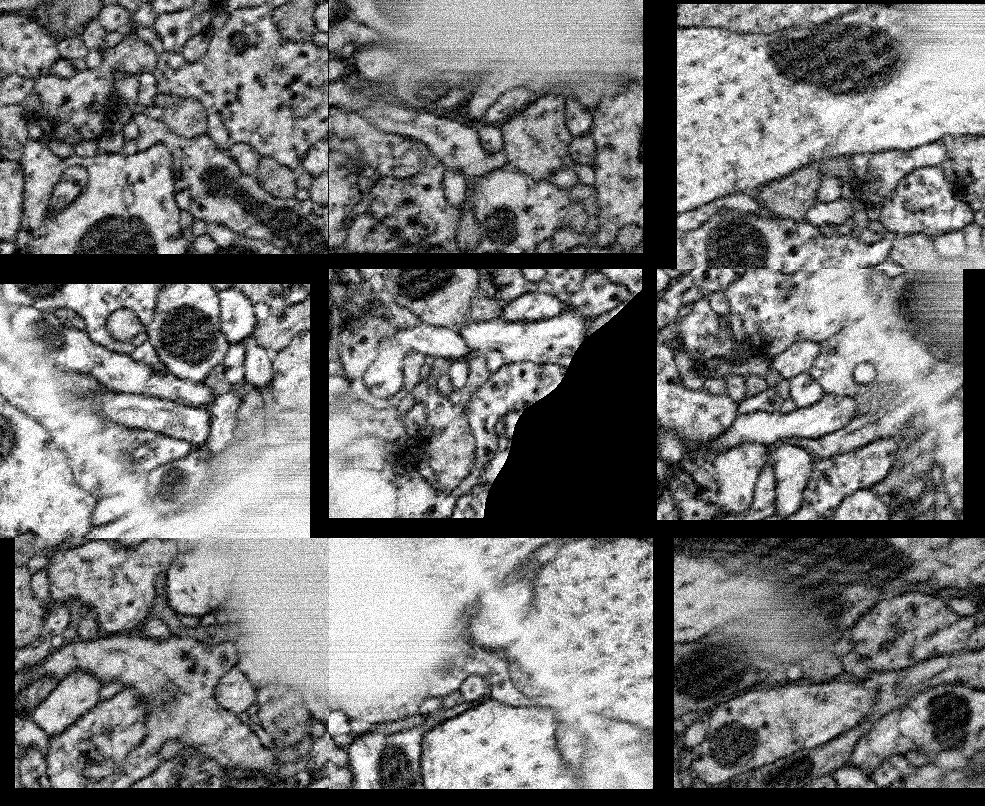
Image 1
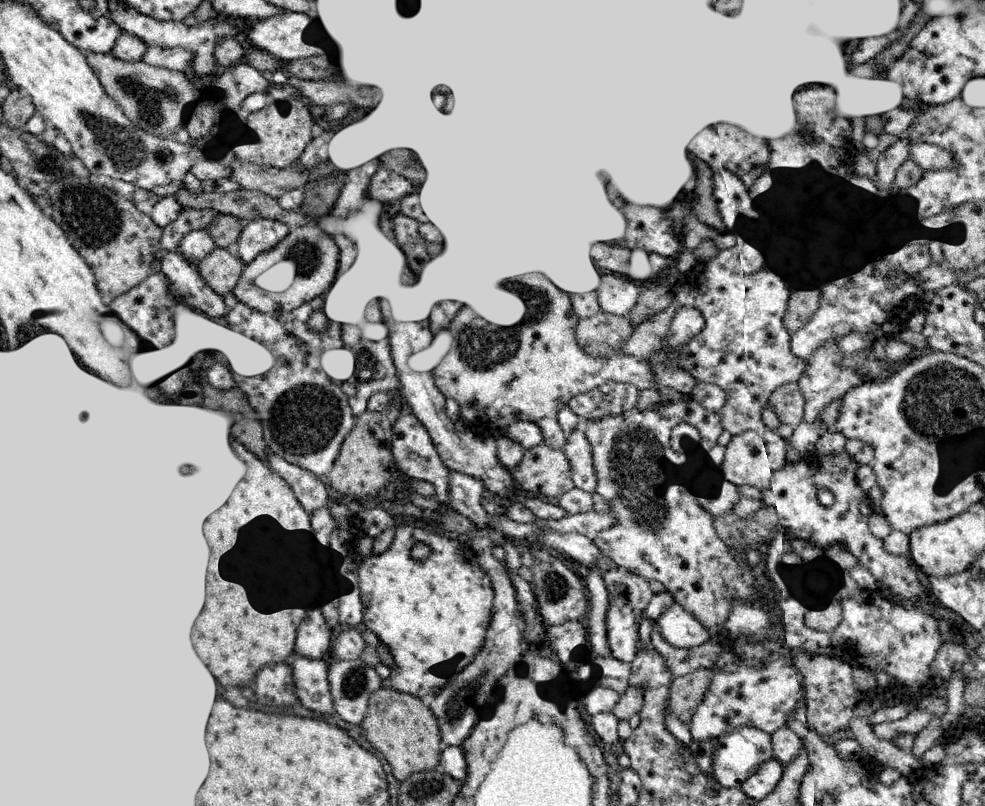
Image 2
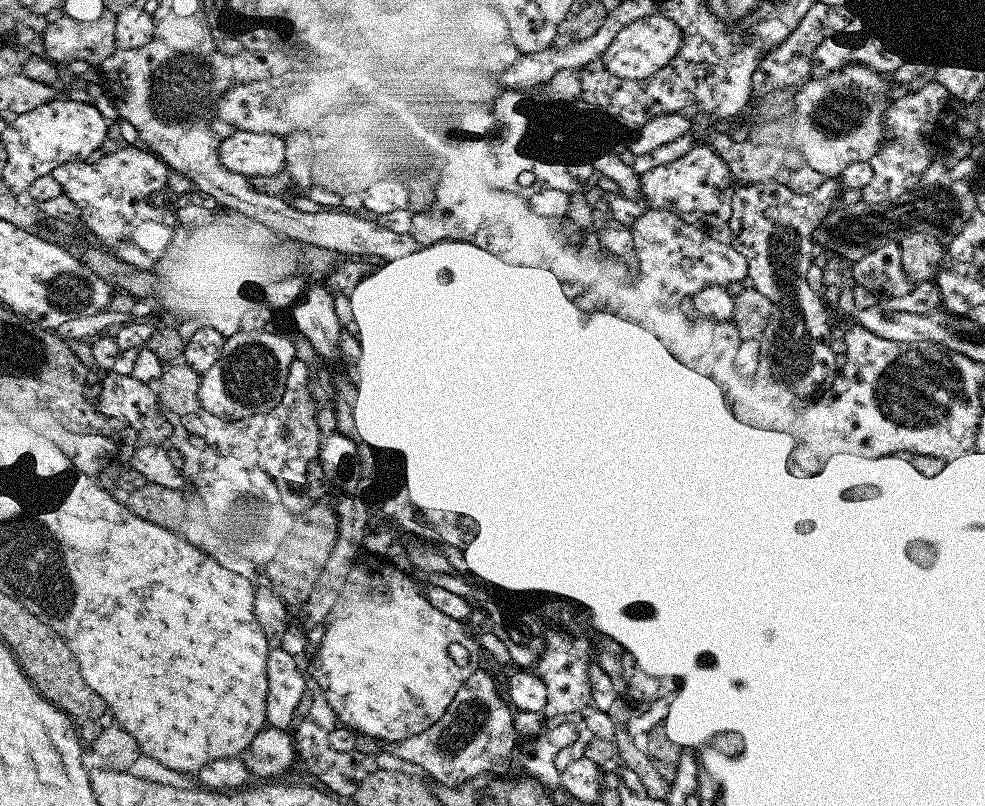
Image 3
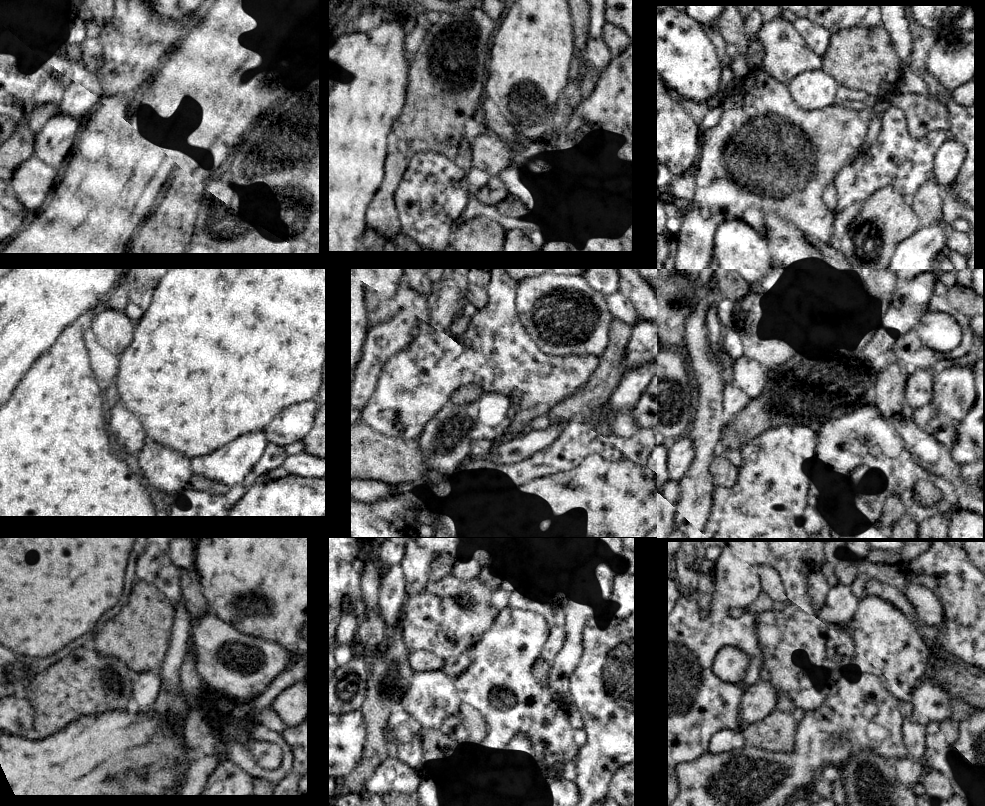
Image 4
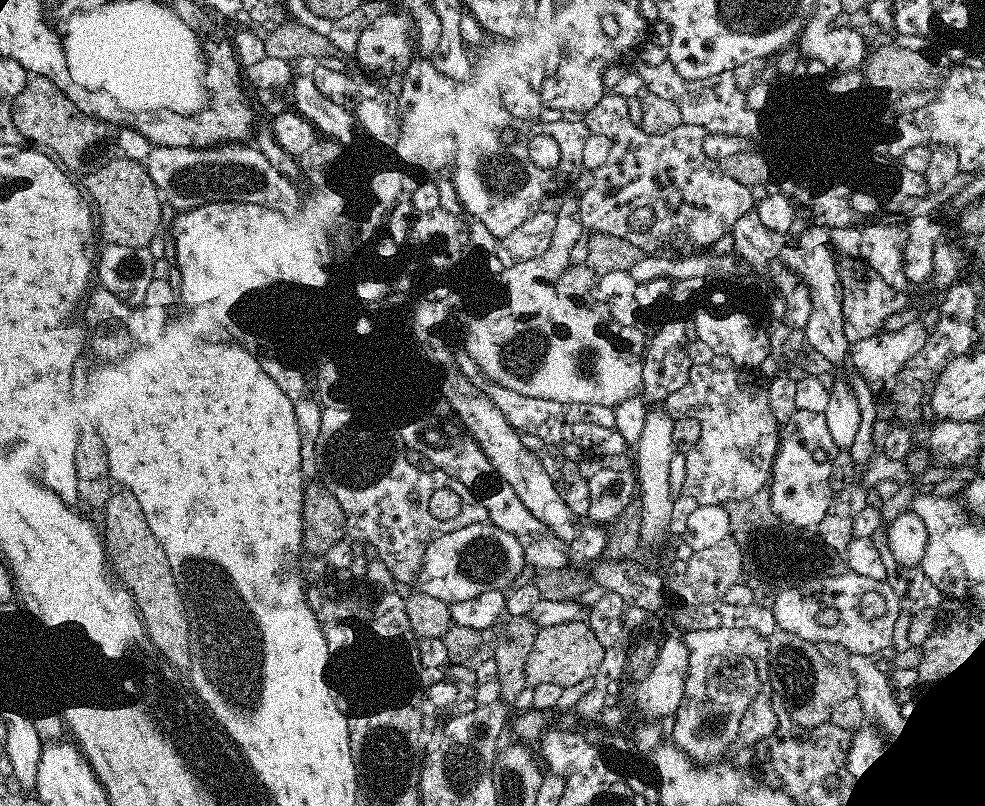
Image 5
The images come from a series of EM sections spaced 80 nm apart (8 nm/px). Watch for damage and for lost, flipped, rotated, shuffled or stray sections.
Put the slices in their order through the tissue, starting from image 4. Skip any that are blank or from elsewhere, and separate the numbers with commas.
4, 3, 1, 5, 2

